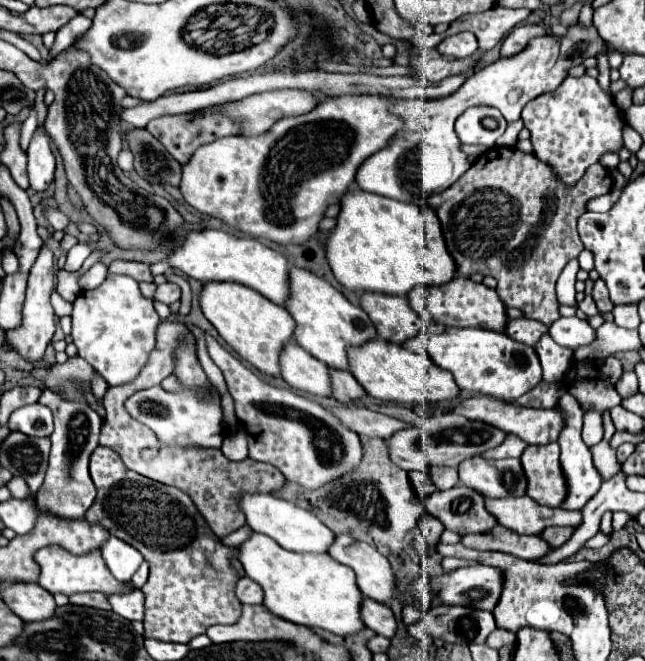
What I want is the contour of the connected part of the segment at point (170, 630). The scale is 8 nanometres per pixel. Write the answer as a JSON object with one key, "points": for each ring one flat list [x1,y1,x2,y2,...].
{"points":[[95,448,89,460,89,474,97,488,97,498,87,510,85,518,93,524,101,524,109,534,121,538,123,542,137,548,149,562,149,580,141,588,145,594,145,638,157,638,163,642,187,644,193,636,205,634,213,624,235,624,241,616,243,604,235,596,235,584,239,580,237,570,231,566,237,550,223,546,215,538,215,548,205,550,201,546,203,538,213,538,207,522,201,518,193,500,179,488,171,488,153,482,137,472,131,472,121,462,119,454,111,448]]}

